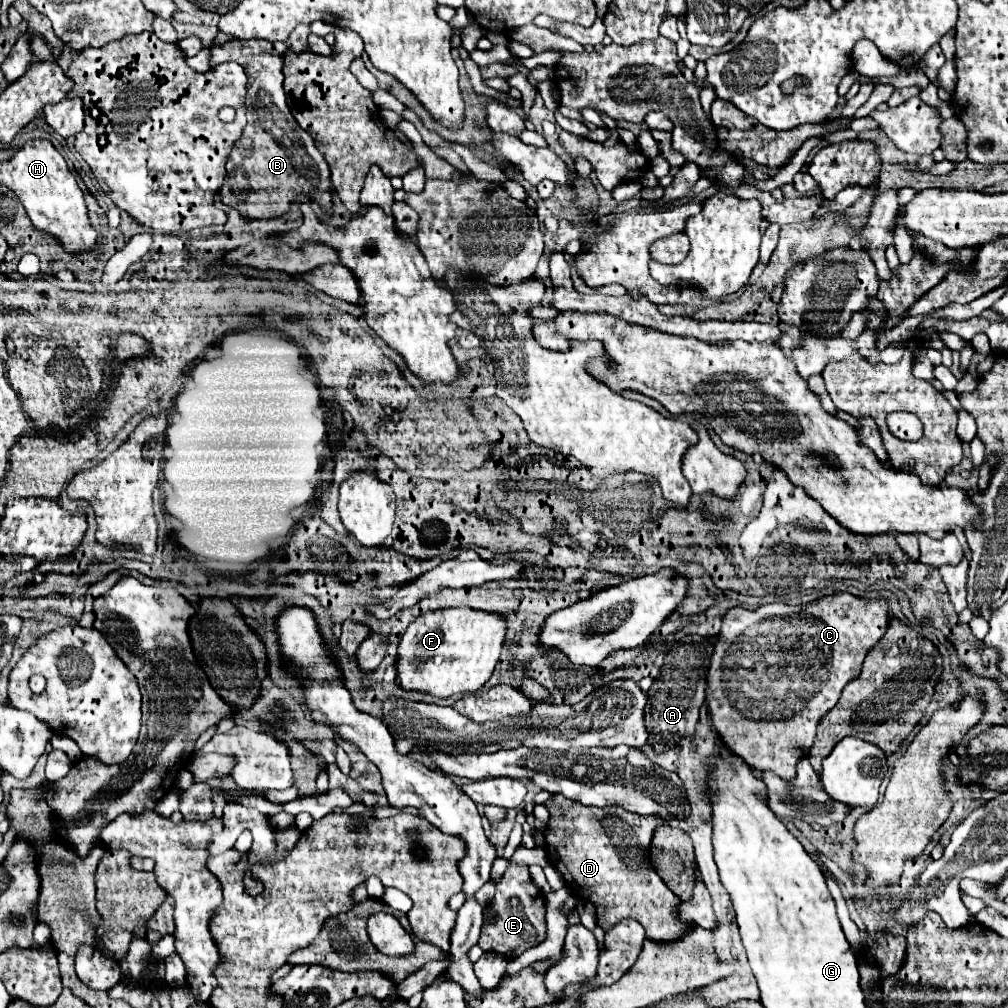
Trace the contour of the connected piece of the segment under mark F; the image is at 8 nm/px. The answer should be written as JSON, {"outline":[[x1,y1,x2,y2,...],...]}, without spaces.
{"outline":[[450,608,422,614,408,626,398,644,396,680,402,690,424,692,436,698,478,692,494,672,504,638,506,626,504,618,498,614,472,608]]}

